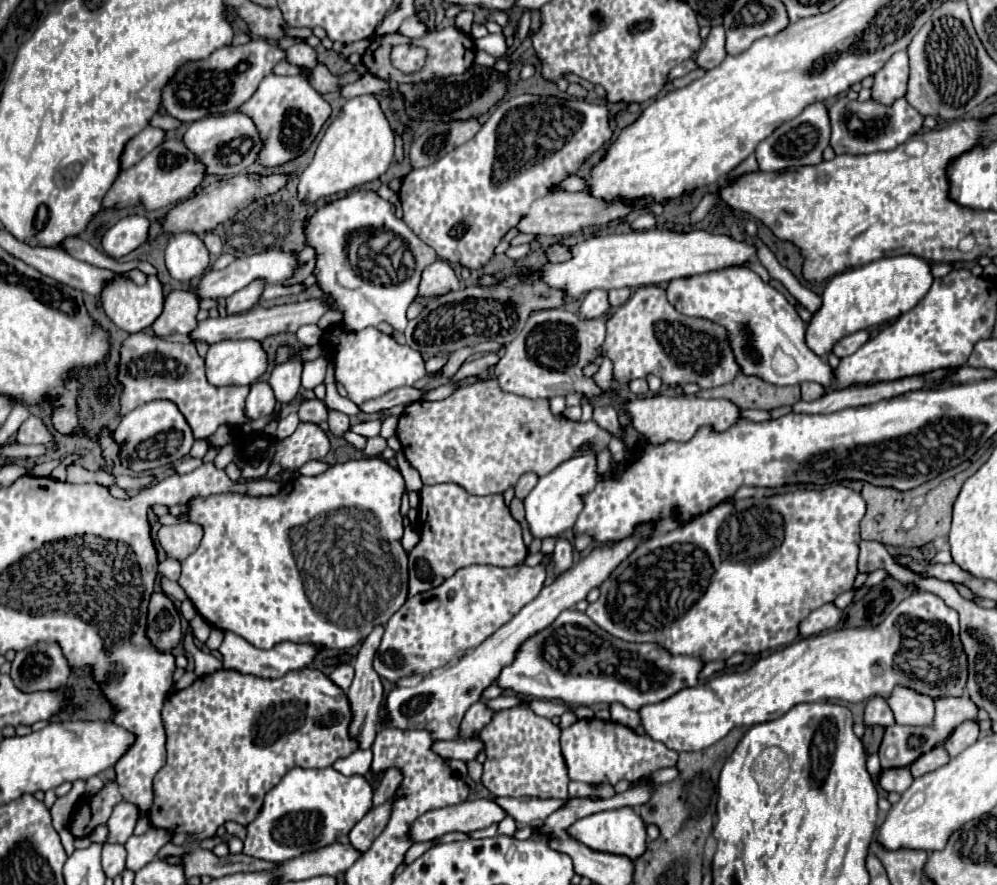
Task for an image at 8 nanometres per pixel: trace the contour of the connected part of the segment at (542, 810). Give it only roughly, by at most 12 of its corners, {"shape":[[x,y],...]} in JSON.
{"shape":[[535,797],[493,799],[517,827],[545,821],[563,801]]}

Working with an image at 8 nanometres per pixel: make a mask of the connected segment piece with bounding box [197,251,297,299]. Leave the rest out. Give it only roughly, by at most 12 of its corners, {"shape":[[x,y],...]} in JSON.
{"shape":[[265,251],[207,271],[199,299],[225,299],[255,277],[281,283],[297,271],[293,253]]}

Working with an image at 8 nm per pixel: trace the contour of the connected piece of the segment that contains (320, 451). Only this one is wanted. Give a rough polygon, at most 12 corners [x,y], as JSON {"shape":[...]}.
{"shape":[[299,423],[279,441],[237,435],[243,463],[269,459],[295,471],[323,459],[331,445],[317,423]]}

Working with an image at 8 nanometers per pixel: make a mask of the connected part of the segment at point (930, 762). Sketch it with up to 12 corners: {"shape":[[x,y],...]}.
{"shape":[[943,745],[923,753],[909,769],[913,777],[949,763]]}

